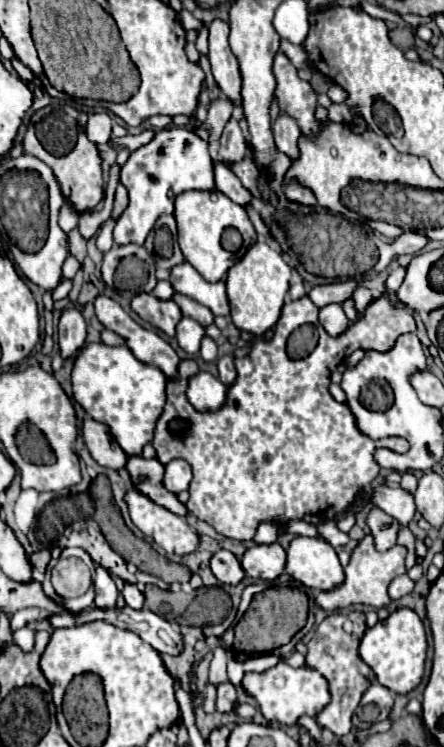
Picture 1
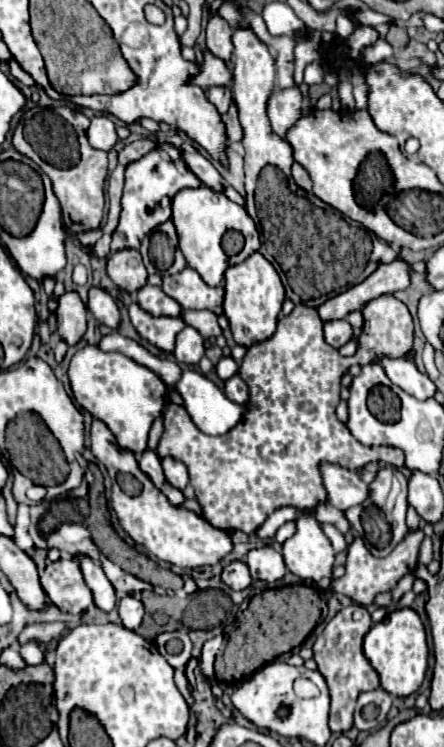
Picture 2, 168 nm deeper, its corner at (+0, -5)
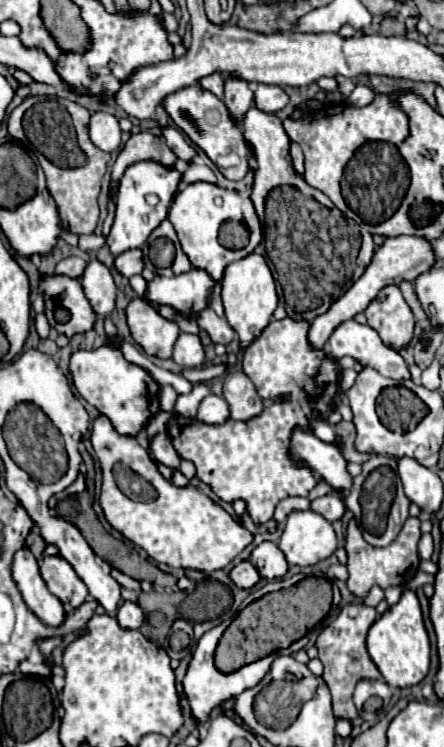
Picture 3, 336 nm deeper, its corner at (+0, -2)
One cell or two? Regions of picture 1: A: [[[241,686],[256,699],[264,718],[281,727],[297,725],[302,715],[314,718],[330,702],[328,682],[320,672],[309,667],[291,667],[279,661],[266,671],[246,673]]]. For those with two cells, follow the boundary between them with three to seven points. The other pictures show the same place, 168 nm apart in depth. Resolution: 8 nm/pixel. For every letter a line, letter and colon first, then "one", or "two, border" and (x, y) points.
A: one

